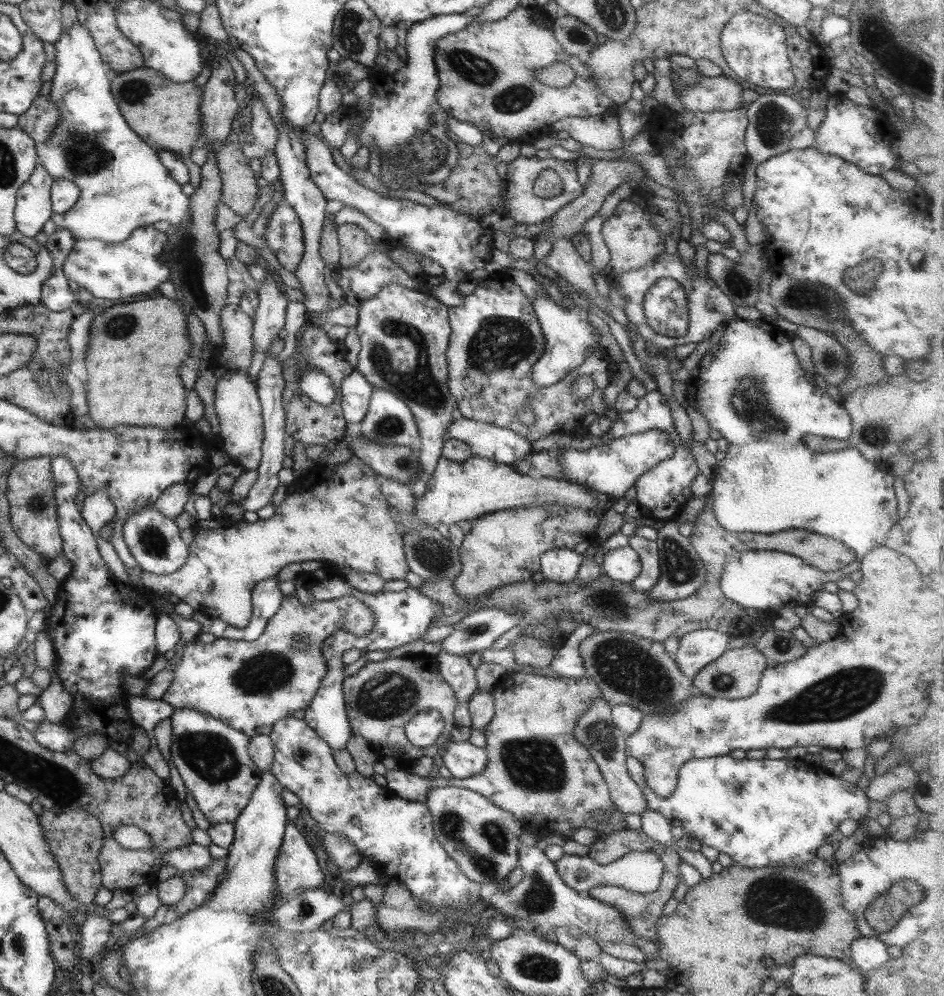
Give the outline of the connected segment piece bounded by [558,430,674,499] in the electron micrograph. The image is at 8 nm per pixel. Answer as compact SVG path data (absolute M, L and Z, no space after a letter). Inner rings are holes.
M648 430L609 439L585 450L563 449L558 463L562 466L567 481L573 480L579 486L591 488L616 499L623 497L623 494L634 486L636 478L647 473L655 464L672 461L673 452L674 445L667 434L658 430Z

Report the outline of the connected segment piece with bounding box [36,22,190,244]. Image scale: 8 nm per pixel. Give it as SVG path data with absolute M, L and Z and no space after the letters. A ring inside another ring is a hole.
M74 22L68 30L63 30L55 45L55 74L51 81L49 101L59 111L59 122L45 140L36 146L37 162L49 178L65 179L79 189L73 206L61 214L52 213L50 219L56 228L65 228L75 240L99 240L117 244L123 242L140 226L154 222L168 222L172 226L190 223L189 197L181 192L161 164L157 152L136 136L121 117L115 100L110 93L112 73L100 58L89 37L87 29Z

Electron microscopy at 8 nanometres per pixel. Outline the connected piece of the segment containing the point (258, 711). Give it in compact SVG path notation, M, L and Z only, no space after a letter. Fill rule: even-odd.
M284 596L279 608L269 618L263 632L255 640L245 642L217 638L212 643L195 641L183 644L180 662L174 668L170 667L174 673L173 681L160 699L173 709L200 710L203 714L220 720L224 725L238 730L247 737L256 734L268 735L274 722L292 716L296 710L305 709L310 705L325 675L325 658L321 654L322 642L335 632L365 636L370 633L373 621L373 613L353 597L343 596L303 606L295 596ZM295 635L302 636L302 647L293 651L292 638Z

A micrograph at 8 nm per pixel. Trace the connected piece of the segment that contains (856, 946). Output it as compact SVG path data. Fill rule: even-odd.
M857 937L850 944L849 956L853 966L857 966L863 974L873 972L875 968L888 961L886 944L873 937Z

